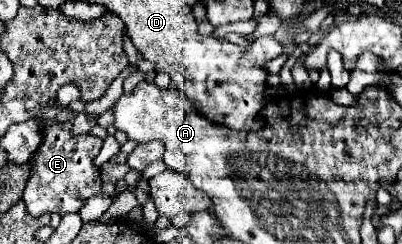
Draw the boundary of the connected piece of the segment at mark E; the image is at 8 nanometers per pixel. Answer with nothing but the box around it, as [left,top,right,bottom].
[23,101,103,217]

